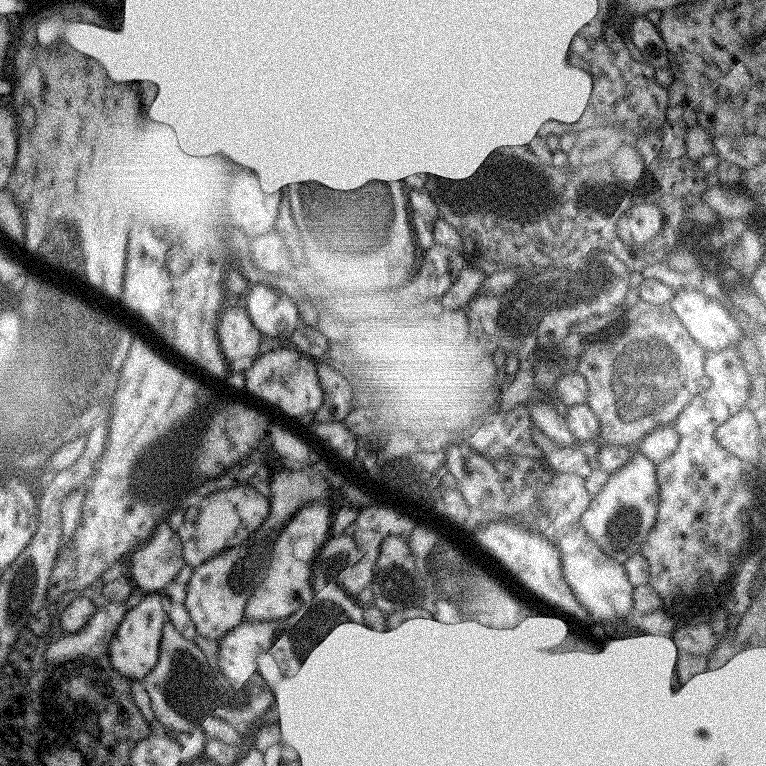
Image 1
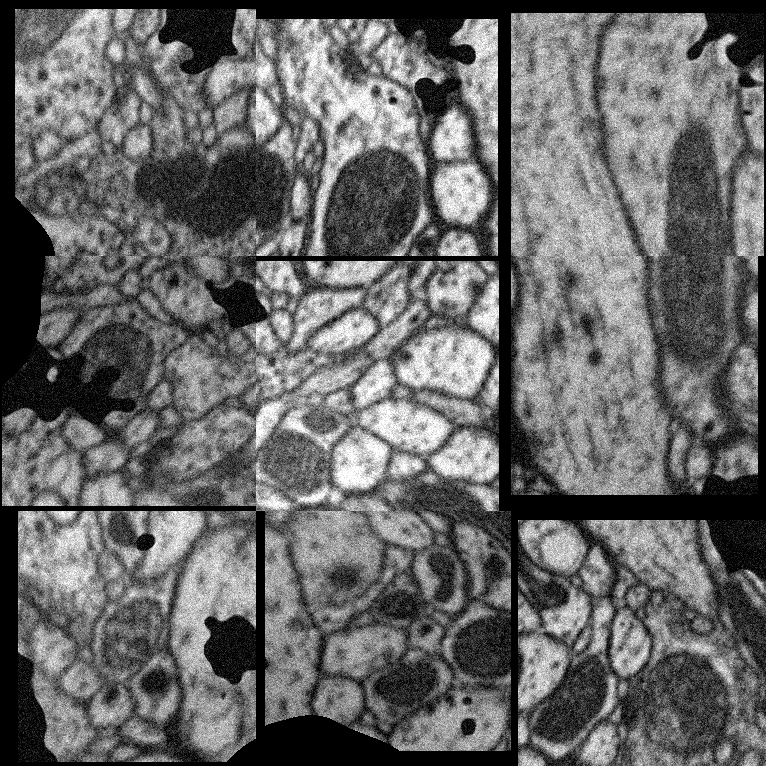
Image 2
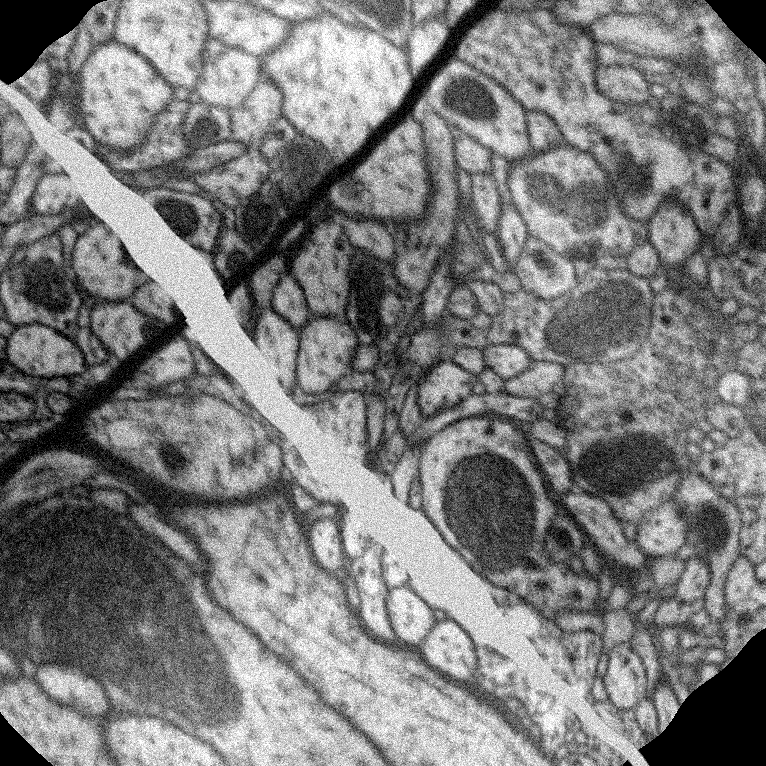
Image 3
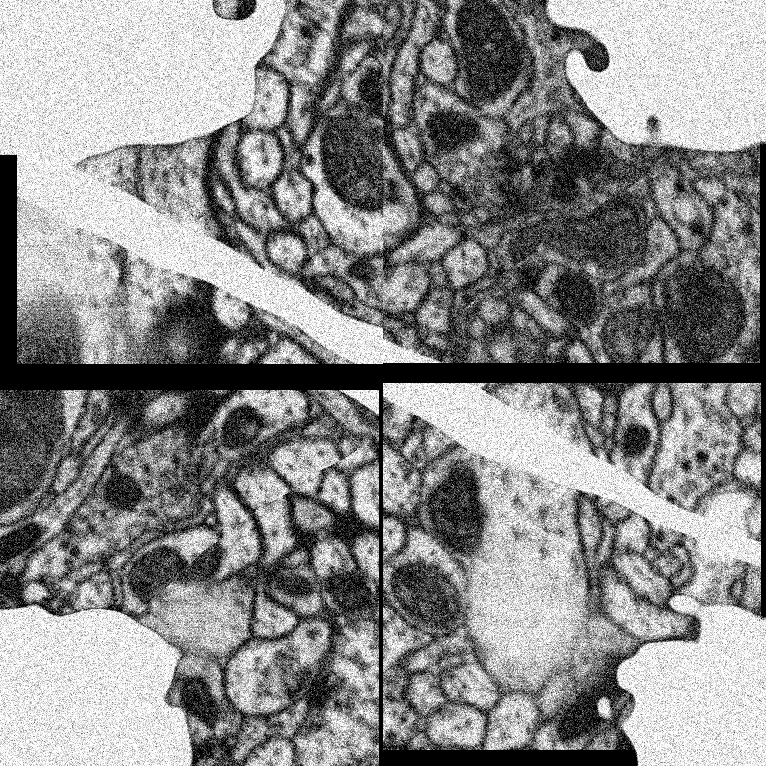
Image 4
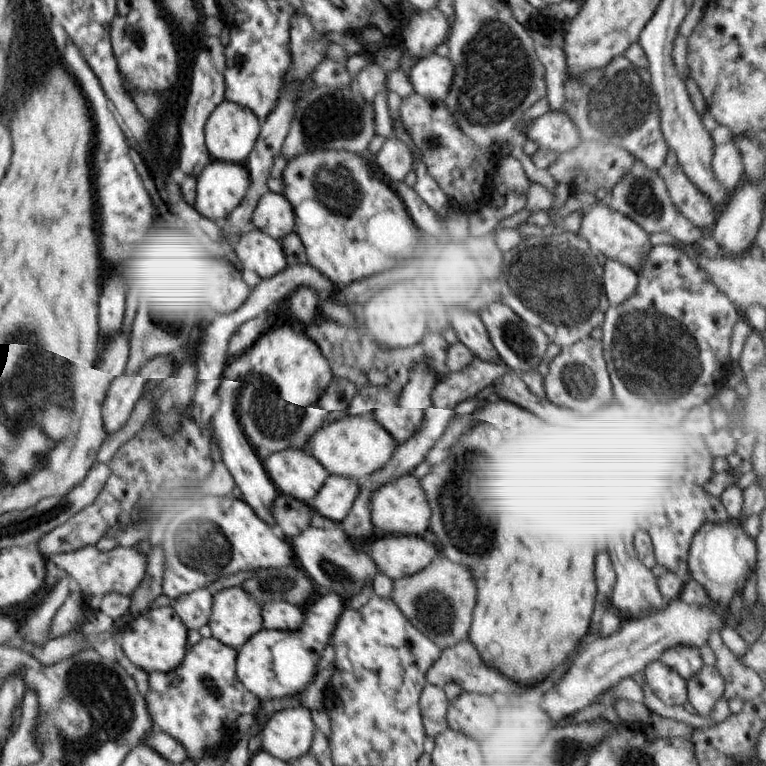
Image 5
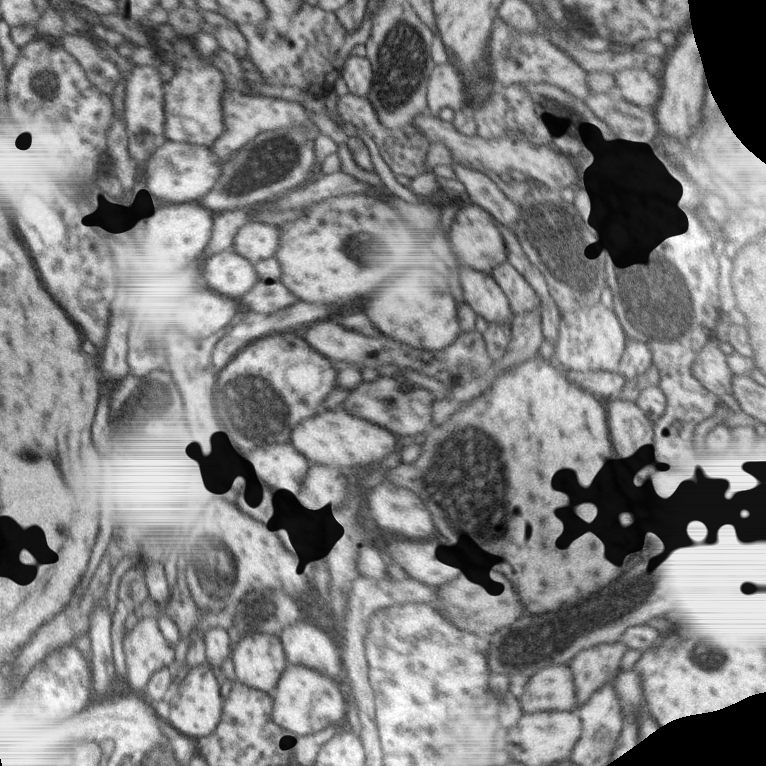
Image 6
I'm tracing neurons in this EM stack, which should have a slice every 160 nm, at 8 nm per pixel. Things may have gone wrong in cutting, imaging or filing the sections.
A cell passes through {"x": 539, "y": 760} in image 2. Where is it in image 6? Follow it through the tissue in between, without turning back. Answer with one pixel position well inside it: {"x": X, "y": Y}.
{"x": 342, "y": 759}

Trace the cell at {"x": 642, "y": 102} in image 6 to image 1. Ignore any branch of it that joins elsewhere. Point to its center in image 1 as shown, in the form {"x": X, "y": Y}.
{"x": 748, "y": 151}

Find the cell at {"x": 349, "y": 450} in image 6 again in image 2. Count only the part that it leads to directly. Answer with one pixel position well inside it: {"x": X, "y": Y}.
{"x": 408, "y": 427}

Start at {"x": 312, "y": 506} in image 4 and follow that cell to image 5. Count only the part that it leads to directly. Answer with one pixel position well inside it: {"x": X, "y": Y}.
{"x": 292, "y": 515}

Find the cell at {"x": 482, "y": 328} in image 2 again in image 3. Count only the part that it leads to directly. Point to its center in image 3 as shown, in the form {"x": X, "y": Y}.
{"x": 326, "y": 545}

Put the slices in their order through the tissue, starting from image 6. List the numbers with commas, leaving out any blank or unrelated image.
6, 5, 4, 3, 1, 2

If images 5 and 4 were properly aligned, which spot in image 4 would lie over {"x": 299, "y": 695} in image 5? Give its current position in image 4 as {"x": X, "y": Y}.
{"x": 277, "y": 716}

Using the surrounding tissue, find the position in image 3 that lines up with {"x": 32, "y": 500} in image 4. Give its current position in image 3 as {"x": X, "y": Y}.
{"x": 88, "y": 507}

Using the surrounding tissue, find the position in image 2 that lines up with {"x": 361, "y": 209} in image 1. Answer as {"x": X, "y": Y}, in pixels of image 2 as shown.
{"x": 361, "y": 221}

